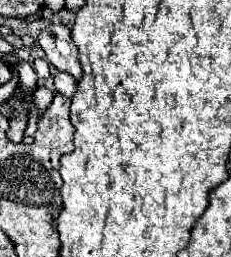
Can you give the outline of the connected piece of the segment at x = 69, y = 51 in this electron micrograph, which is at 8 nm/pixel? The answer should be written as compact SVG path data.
M50 24L38 36L40 48L46 52L46 60L76 80L82 76L82 66L78 62L78 48L70 36L70 28L64 24Z

